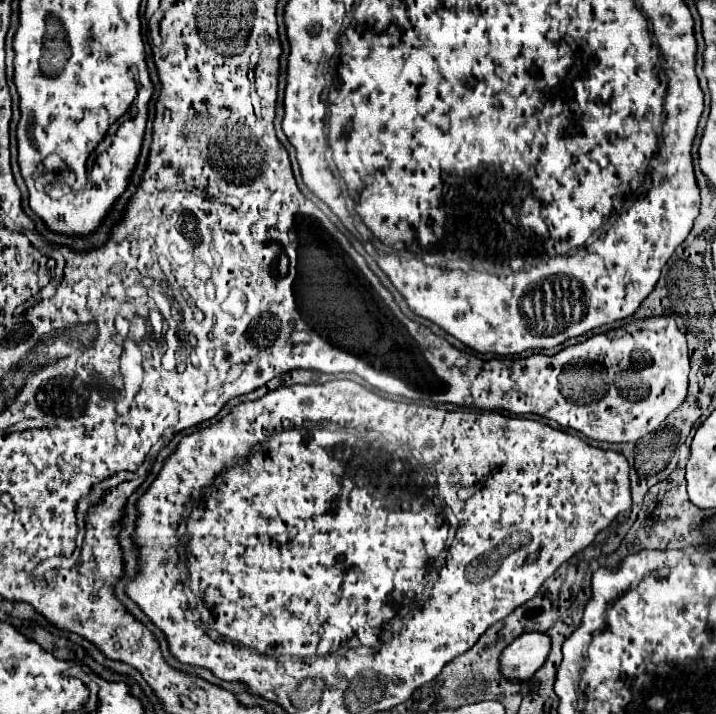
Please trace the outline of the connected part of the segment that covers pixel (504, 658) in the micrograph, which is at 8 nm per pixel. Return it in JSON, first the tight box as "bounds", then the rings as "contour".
{"bounds":[499,633,551,681],"contour":[[[523,633],[507,645],[499,657],[499,671],[507,681],[529,681],[545,663],[551,639],[545,633]]]}

